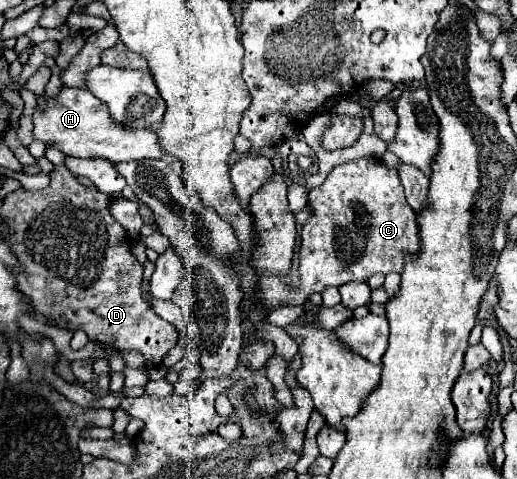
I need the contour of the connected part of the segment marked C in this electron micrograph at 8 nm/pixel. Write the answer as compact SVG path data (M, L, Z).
M376 156L334 166L326 180L308 192L308 208L312 216L300 232L300 282L288 286L270 282L270 274L262 274L258 300L266 304L266 312L282 304L302 304L310 294L328 286L338 288L352 280L368 280L376 272L402 272L406 252L418 252L416 212L406 202L396 170L386 168Z

